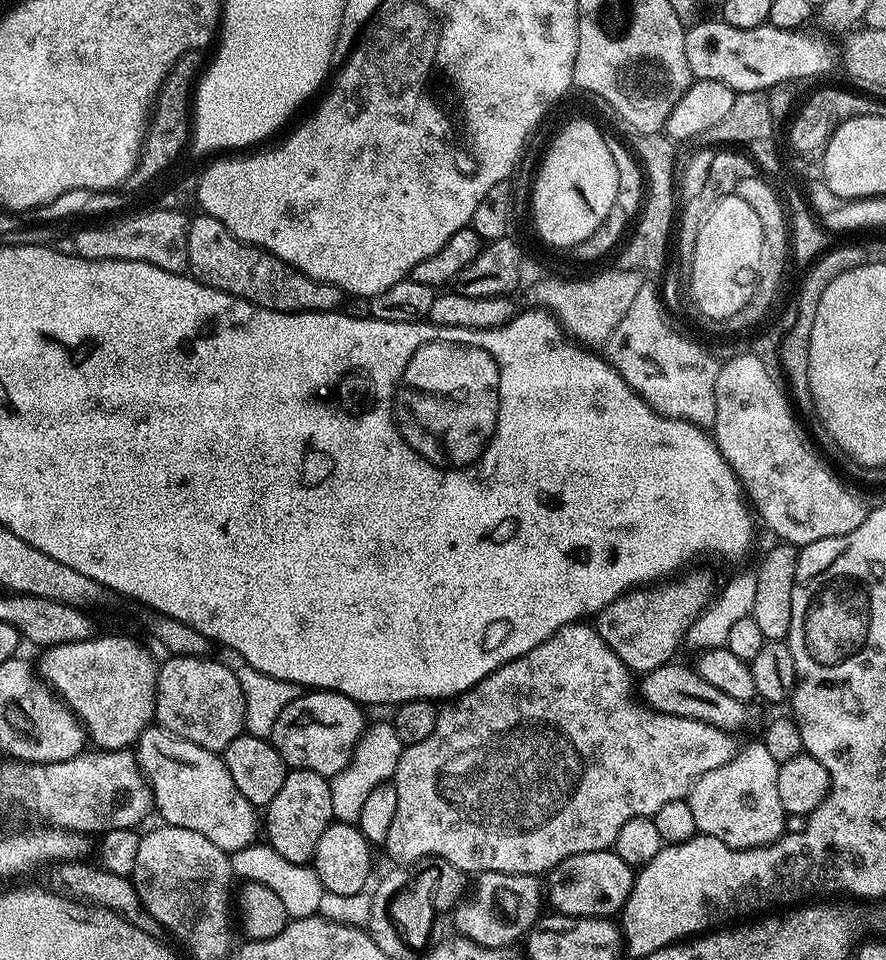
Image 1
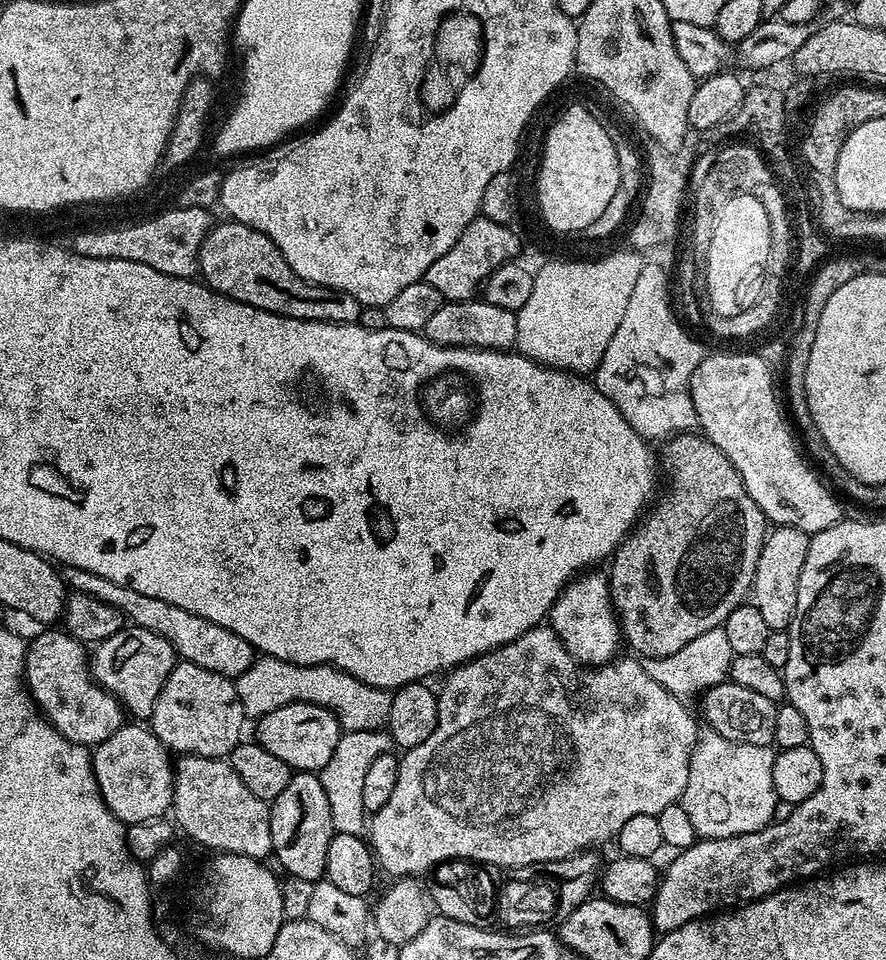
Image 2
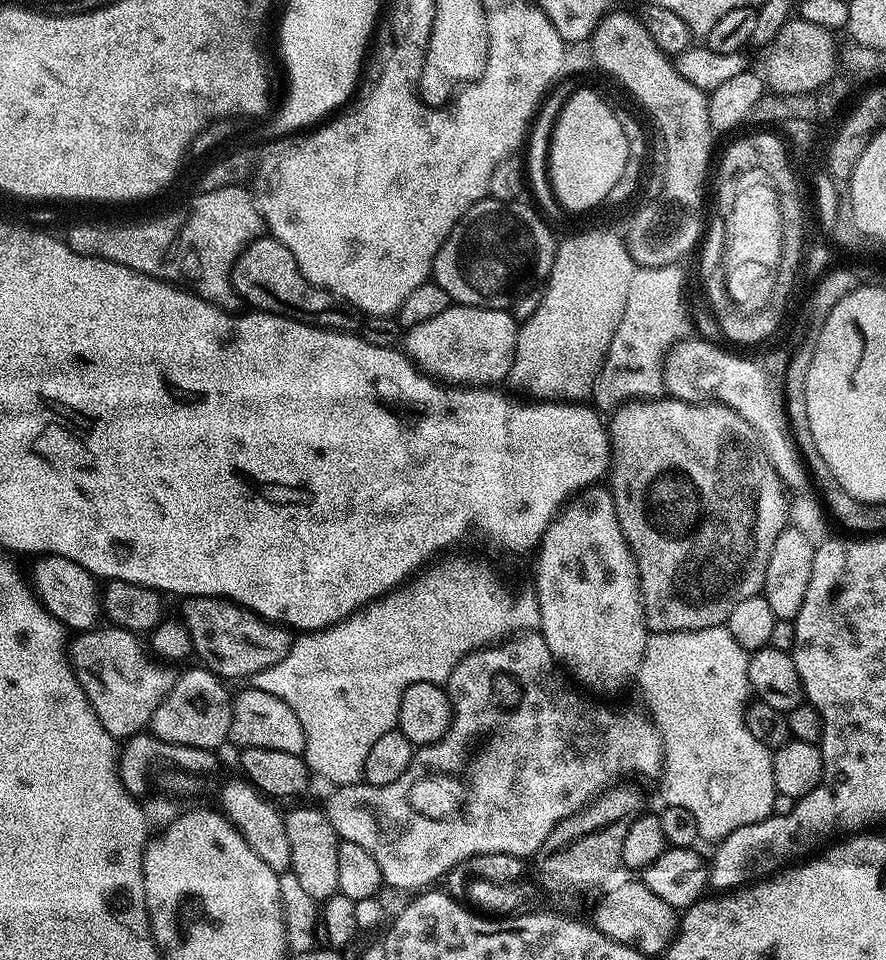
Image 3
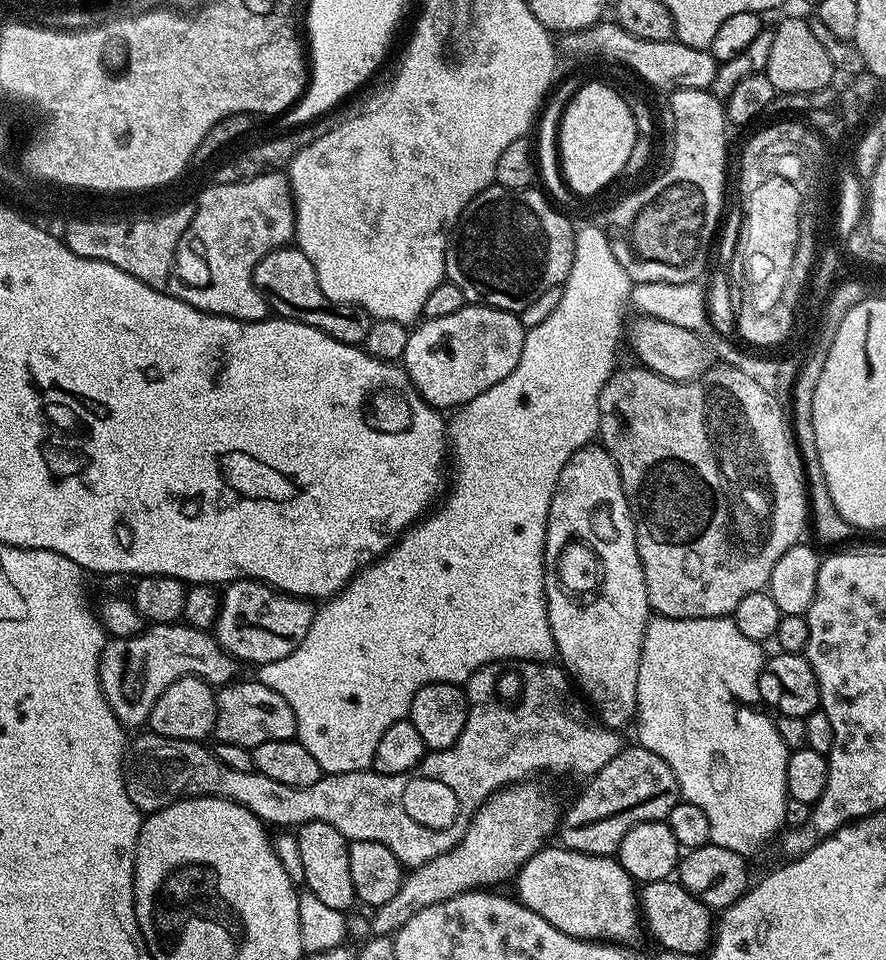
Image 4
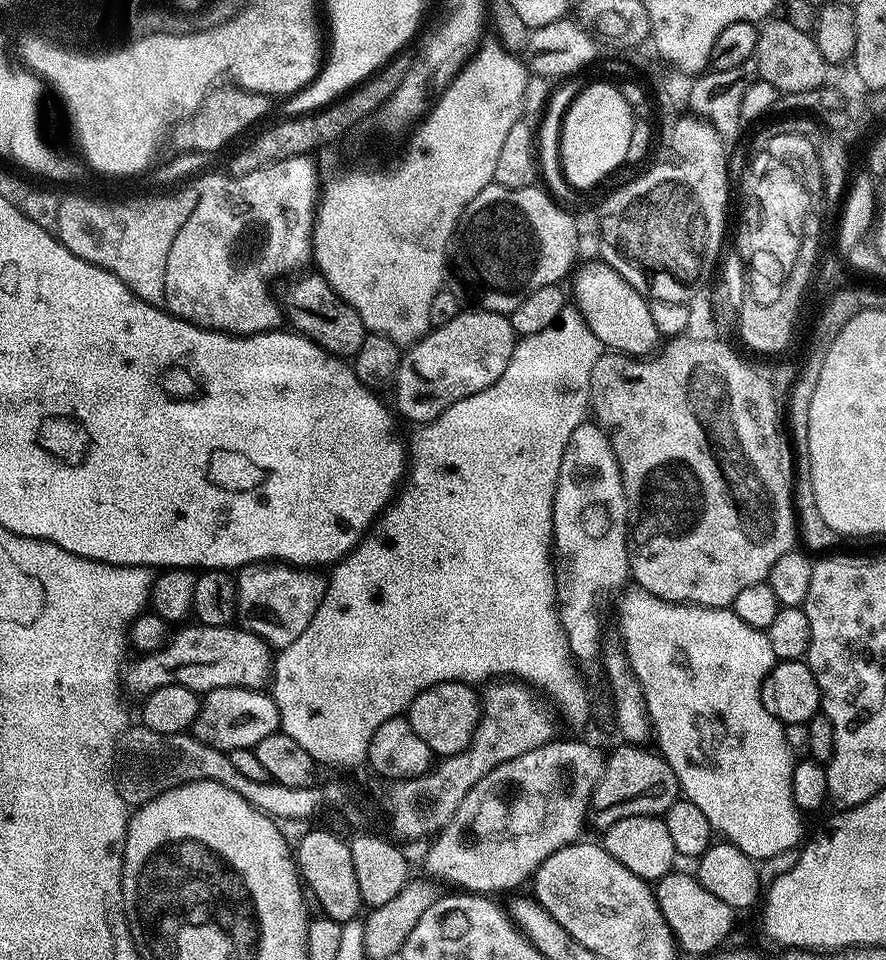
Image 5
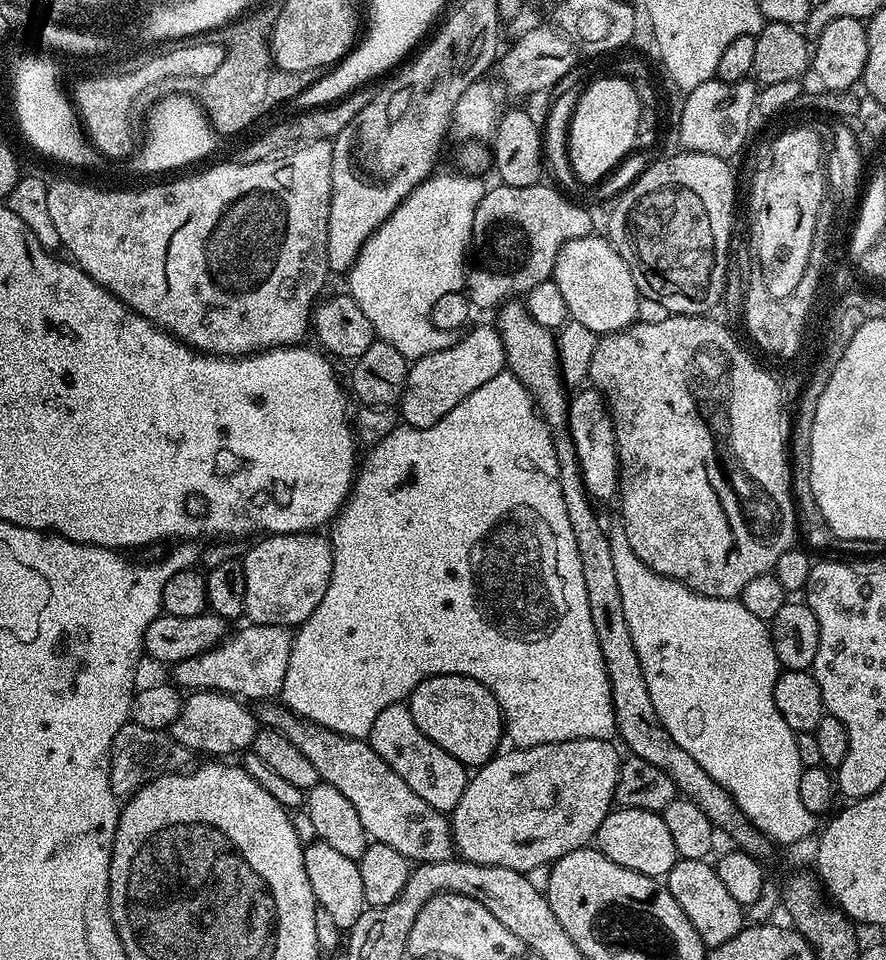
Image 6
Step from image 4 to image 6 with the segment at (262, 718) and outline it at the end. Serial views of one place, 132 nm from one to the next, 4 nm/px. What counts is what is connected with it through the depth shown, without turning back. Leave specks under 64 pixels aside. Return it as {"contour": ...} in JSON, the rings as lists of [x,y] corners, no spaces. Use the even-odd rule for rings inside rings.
{"contour":[[[196,690],[185,699],[184,708],[178,714],[178,718],[172,724],[170,734],[182,746],[186,746],[189,753],[205,752],[208,758],[232,758],[237,754],[243,753],[245,750],[251,749],[252,739],[255,738],[258,731],[258,716],[255,711],[252,712],[248,708],[249,705],[243,699],[235,696],[229,696],[226,692],[218,692],[215,690]]]}

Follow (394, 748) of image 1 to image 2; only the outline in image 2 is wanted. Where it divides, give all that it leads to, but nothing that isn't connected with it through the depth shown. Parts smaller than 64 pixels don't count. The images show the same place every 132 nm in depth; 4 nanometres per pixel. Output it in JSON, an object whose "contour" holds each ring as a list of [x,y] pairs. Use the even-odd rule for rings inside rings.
{"contour":[[[381,729],[352,731],[341,735],[333,757],[318,773],[326,798],[329,799],[331,824],[335,833],[363,837],[367,835],[368,818],[363,803],[363,781],[366,779],[367,768],[379,754],[389,751],[391,746],[391,736]]]}

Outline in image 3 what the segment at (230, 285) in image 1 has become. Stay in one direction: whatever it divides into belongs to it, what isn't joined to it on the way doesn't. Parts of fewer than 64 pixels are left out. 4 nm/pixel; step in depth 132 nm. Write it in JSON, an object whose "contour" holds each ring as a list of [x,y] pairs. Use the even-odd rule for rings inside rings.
{"contour":[[[262,234],[258,239],[251,240],[240,251],[240,257],[232,266],[232,285],[241,301],[249,309],[257,312],[269,312],[297,320],[311,328],[326,328],[333,332],[356,334],[362,328],[362,313],[350,302],[340,299],[325,288],[314,286],[298,270],[298,262],[294,262],[294,254],[282,246],[271,234]]]}

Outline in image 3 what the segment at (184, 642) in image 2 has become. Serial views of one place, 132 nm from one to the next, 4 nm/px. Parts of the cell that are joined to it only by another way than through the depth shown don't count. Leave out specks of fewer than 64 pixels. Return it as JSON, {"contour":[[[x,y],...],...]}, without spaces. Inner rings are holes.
{"contour":[[[186,596],[179,601],[179,619],[190,634],[195,659],[203,667],[225,681],[250,678],[274,662],[282,662],[290,650],[294,636],[286,628],[263,620],[248,608],[241,608],[218,596]]]}

